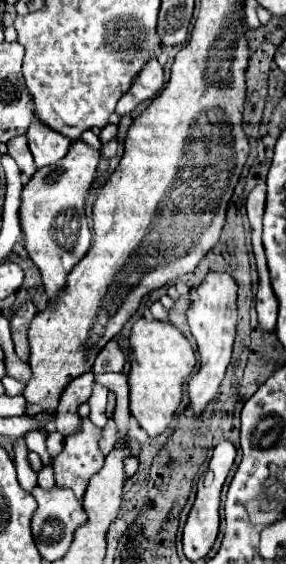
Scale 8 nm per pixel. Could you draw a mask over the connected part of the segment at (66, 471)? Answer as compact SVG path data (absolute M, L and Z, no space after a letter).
M89 419L81 421L81 431L65 439L65 449L53 459L55 481L59 487L67 487L81 501L91 475L103 467L103 453L97 447L101 429L93 427Z

